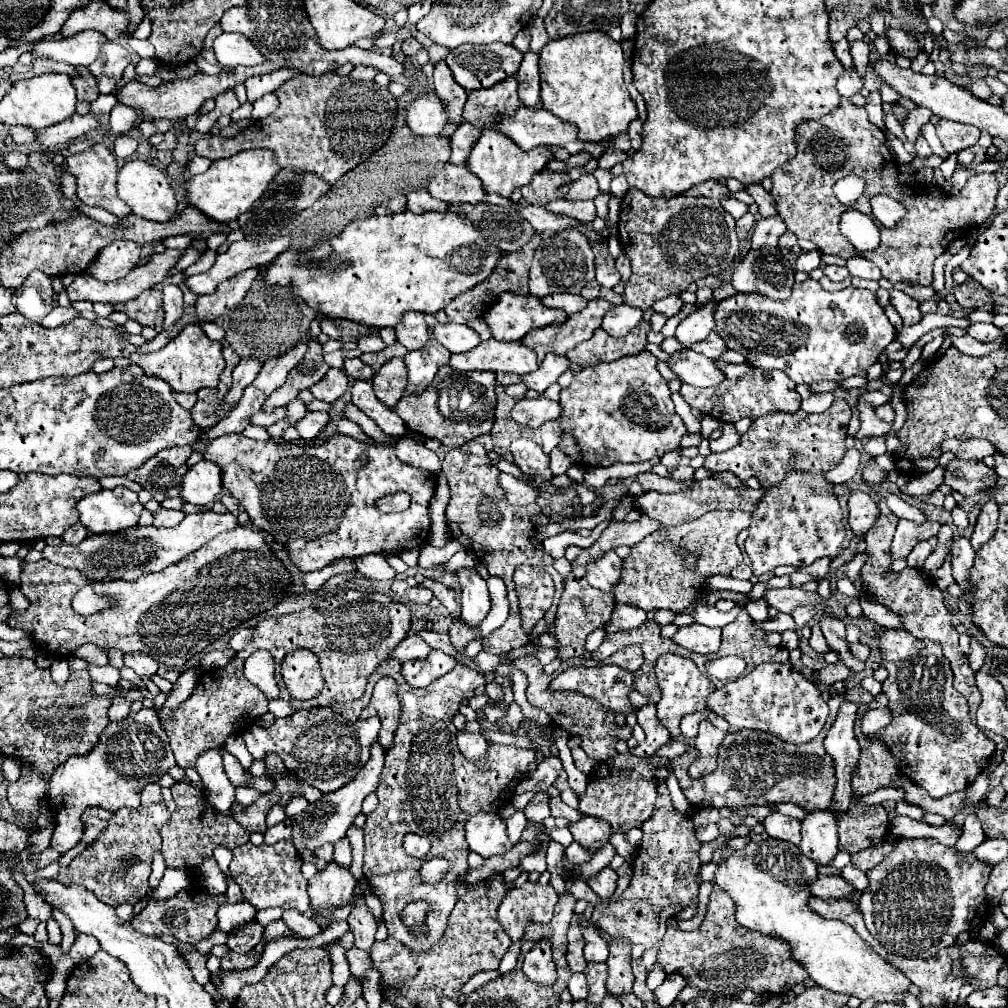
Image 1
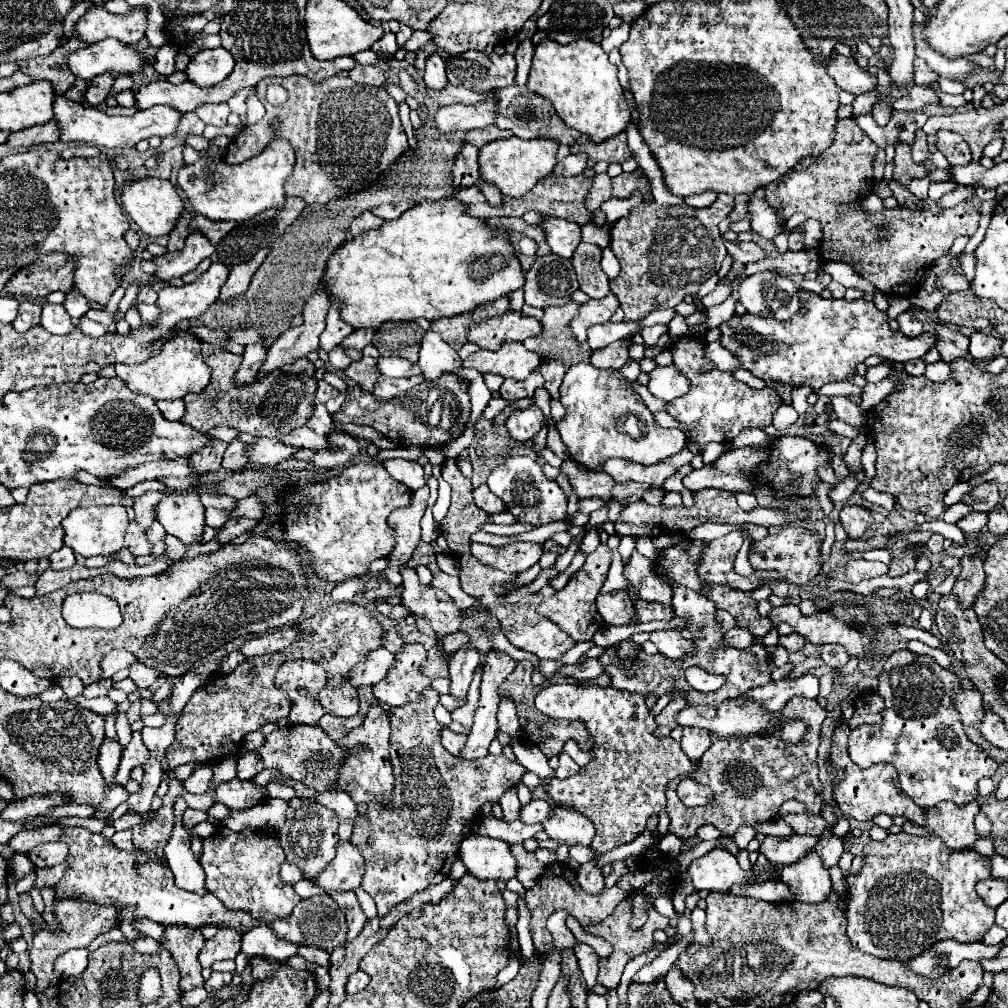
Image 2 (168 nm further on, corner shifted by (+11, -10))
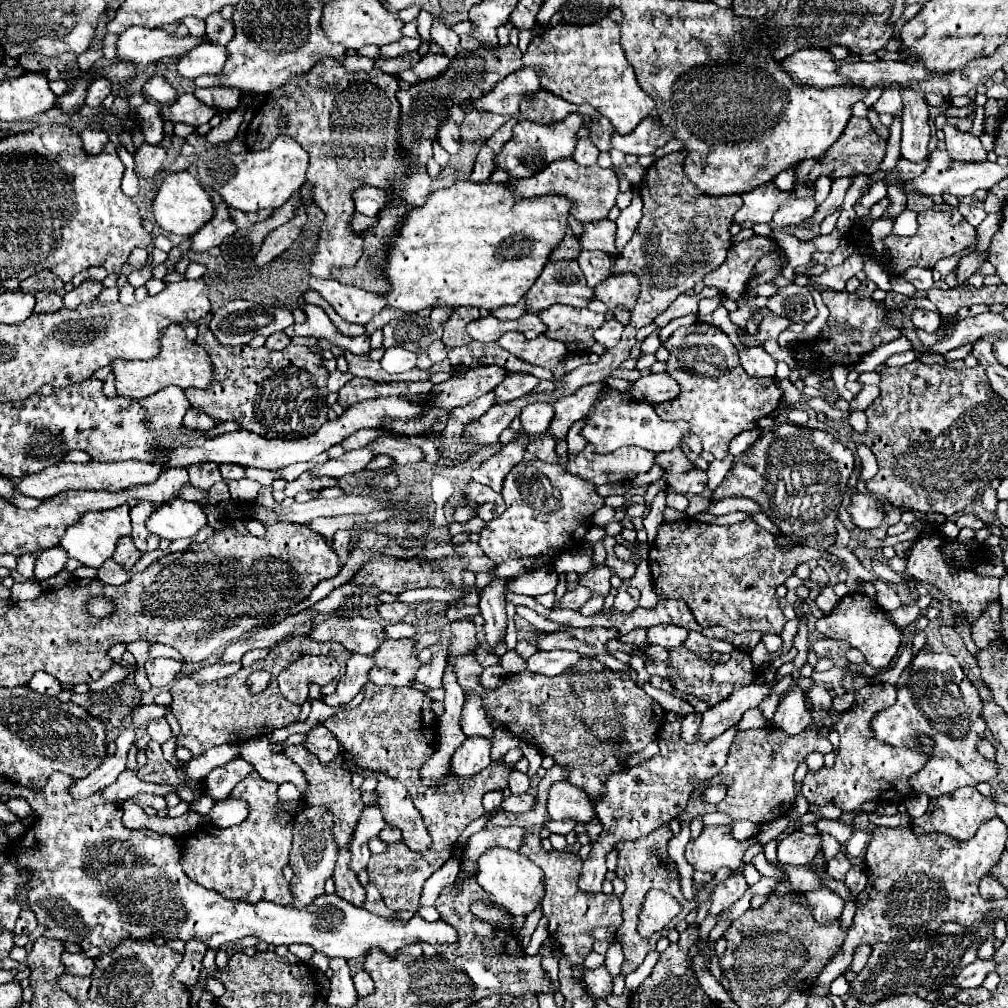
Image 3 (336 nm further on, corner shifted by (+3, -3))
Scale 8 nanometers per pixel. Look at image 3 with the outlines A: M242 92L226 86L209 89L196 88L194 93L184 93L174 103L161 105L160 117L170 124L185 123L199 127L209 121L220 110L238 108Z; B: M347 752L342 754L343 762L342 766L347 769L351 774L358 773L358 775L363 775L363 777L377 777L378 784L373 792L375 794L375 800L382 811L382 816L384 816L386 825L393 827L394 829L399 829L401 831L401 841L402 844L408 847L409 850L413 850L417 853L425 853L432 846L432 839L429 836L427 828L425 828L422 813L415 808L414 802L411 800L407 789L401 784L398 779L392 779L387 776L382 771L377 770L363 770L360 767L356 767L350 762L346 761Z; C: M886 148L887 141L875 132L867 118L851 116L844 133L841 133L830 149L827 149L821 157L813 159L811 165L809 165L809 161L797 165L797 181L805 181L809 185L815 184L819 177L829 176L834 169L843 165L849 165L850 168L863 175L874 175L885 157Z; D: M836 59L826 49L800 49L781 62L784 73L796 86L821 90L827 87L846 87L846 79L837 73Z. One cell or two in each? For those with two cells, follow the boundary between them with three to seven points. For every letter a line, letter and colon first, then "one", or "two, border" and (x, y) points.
A: two, border (194, 93), (200, 100), (206, 104), (213, 105), (219, 110)
B: one
C: one
D: one

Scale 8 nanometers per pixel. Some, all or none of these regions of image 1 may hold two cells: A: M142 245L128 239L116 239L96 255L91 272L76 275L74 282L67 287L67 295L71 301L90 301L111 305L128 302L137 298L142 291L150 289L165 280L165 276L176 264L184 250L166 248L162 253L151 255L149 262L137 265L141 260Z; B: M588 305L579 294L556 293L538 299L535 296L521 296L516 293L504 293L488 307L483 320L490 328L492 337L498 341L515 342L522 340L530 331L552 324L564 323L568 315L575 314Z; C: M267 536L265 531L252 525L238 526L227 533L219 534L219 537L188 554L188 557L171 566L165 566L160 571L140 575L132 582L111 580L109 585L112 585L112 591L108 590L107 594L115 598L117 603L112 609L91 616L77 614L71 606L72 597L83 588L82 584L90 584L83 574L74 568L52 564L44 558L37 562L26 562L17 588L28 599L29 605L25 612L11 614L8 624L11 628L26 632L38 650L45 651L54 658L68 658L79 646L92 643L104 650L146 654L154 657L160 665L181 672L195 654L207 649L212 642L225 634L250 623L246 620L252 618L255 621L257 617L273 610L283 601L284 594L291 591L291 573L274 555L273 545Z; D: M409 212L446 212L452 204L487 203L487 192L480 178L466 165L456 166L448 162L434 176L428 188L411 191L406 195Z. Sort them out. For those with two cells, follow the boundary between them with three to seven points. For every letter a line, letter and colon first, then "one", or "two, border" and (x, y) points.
A: two, border (137, 265), (121, 279), (113, 281), (102, 281), (94, 277), (91, 271)
B: two, border (539, 301), (548, 307), (559, 308), (567, 315)
C: one
D: two, border (427, 188), (433, 195), (449, 204)

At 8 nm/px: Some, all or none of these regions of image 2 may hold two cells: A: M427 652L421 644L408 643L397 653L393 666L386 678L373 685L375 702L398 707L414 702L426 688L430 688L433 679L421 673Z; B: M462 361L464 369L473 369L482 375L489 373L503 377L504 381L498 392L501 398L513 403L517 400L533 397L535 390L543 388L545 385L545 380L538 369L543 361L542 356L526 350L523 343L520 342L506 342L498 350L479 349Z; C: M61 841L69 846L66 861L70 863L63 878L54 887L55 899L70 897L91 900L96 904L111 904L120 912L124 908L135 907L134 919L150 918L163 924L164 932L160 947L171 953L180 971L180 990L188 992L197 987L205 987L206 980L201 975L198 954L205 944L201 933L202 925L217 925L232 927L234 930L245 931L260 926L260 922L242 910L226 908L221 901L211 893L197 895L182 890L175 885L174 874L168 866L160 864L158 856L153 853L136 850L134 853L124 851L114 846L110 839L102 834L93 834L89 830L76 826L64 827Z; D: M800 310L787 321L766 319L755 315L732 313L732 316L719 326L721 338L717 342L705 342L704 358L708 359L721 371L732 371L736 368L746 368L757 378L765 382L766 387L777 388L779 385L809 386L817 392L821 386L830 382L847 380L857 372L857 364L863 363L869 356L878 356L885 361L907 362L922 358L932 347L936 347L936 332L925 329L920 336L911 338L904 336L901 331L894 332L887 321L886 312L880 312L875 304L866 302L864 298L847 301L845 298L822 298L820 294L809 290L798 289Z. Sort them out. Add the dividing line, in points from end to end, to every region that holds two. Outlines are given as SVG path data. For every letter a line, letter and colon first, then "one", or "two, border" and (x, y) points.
A: one
B: two, border (537, 369), (533, 369), (522, 380), (504, 379)
C: two, border (164, 927), (168, 924), (177, 924), (199, 929)
D: two, border (717, 341), (736, 358), (740, 366)

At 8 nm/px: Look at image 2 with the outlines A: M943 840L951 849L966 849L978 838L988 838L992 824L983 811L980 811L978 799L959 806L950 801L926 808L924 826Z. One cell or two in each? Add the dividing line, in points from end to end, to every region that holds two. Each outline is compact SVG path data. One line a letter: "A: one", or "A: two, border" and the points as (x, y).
A: two, border (979, 810), (973, 819), (975, 832), (979, 837)

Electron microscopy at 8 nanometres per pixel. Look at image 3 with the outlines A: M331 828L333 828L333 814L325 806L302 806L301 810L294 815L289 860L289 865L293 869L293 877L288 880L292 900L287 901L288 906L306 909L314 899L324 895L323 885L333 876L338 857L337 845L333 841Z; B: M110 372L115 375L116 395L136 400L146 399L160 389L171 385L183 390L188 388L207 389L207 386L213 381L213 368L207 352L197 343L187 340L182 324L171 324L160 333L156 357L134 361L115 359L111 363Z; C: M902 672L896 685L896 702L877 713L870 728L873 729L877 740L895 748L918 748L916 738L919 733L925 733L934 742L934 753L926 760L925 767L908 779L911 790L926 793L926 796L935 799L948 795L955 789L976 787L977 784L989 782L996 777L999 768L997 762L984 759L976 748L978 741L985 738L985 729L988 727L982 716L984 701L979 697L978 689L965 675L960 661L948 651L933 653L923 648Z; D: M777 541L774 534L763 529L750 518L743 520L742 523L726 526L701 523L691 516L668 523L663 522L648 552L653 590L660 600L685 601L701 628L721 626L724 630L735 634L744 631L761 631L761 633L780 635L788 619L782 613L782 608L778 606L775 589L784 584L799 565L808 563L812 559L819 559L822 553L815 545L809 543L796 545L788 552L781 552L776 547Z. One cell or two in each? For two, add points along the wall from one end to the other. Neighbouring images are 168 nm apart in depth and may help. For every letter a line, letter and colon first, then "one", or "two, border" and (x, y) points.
A: one
B: one
C: one
D: one

